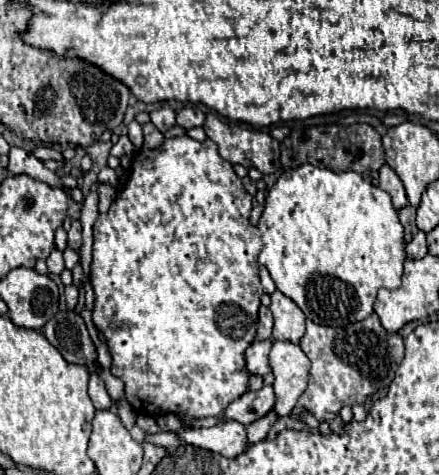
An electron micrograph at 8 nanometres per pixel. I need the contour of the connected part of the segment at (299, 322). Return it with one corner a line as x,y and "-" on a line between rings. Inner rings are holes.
275,291
271,295
271,305
269,305
275,325
273,325
273,339
275,341
295,341
299,343
303,333
305,333
305,315
297,307
293,299
283,295
281,291

